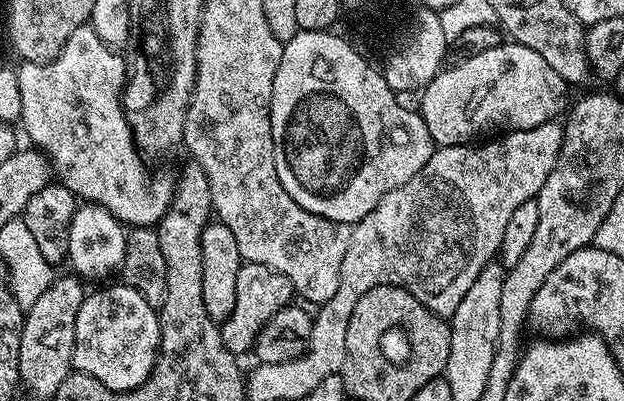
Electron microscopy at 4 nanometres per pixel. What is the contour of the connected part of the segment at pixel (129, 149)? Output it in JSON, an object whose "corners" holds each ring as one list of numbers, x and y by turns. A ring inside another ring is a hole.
{"corners":[[84,26,73,30,73,34,69,34,69,42,65,42,63,51,55,57,41,64,32,64,23,62,18,65,17,71,21,88,21,106,23,107,23,115,21,117,21,125,27,131,27,136,34,147,40,149,46,154,47,159,51,161,51,170,54,179,58,183,66,186,72,194,80,201,99,204,105,210,109,210,109,214,113,214,125,226,134,226,136,228,150,228,158,225,160,218,165,214,165,210,171,205,171,199,175,197,175,186,177,183,174,175,166,176,165,173,159,172,156,176,150,176,144,157,138,148,135,147,135,139,131,137,131,128,127,124,127,119,123,113,123,86,127,82,127,61,122,55,119,56,112,45,101,42,101,38,97,38,95,31,89,26]]}

